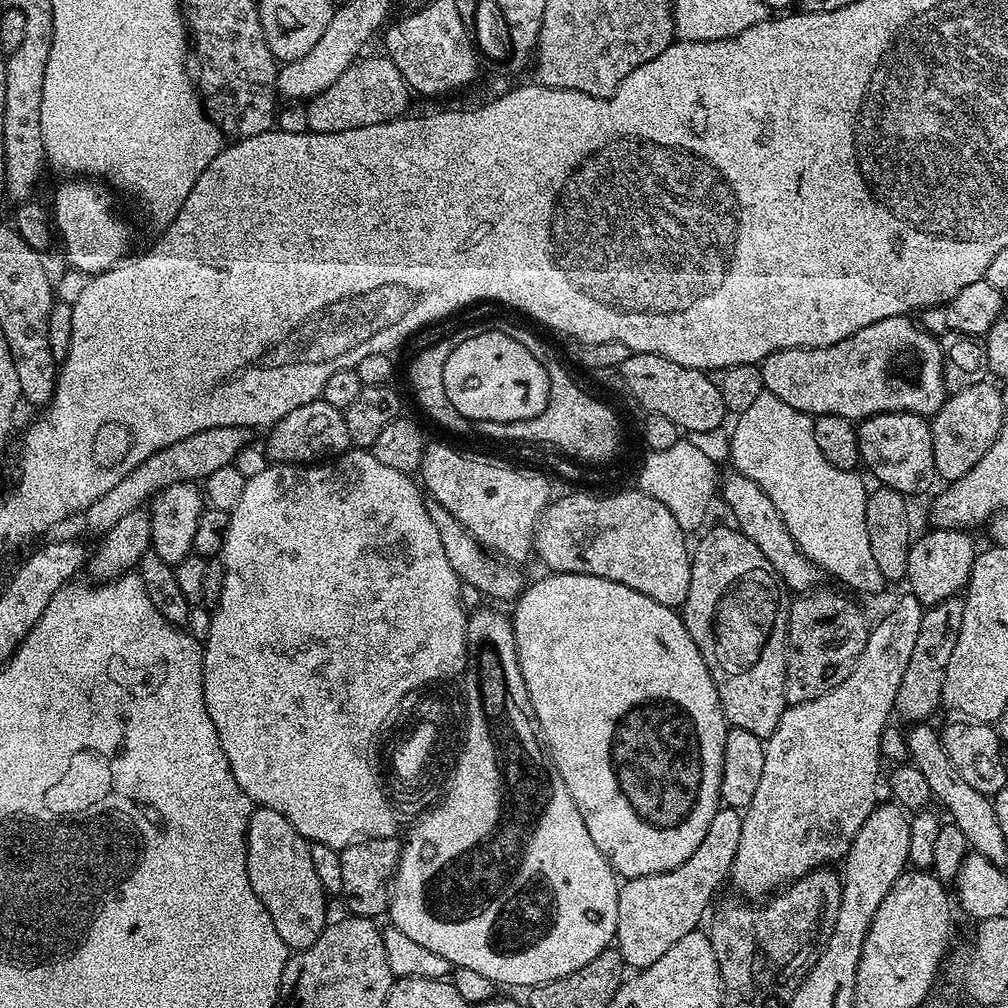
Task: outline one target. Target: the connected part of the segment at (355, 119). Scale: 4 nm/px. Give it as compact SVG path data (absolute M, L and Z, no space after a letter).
M365 55L357 59L356 63L351 64L342 74L342 78L338 78L338 82L330 82L330 86L326 86L322 94L307 101L308 131L334 134L342 130L395 120L409 111L410 89L406 78L402 78L402 70L394 66L388 55L379 55Z

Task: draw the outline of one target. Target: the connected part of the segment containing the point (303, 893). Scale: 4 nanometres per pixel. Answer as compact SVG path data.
M259 806L253 807L252 816L248 819L248 853L246 854L246 870L250 878L250 886L254 886L254 894L266 906L270 918L274 918L274 930L278 930L282 942L290 950L309 948L329 923L328 903L330 897L325 892L322 882L318 882L318 874L314 870L314 862L310 862L310 844L302 834L278 810L270 810Z

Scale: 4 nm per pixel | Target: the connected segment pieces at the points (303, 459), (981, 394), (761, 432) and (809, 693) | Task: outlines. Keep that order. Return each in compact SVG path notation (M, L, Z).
M324 399L315 400L306 406L298 406L298 410L290 410L286 418L282 418L271 428L267 429L268 436L268 460L277 464L314 464L327 462L340 456L350 448L350 434L346 434L346 422L343 411L327 404Z
M992 382L966 386L966 390L951 393L944 405L931 417L932 437L934 438L934 466L937 477L941 481L951 482L962 478L962 474L970 474L978 462L982 462L982 454L994 446L994 438L1002 430L1006 422L1006 406L1002 402L1002 394Z
M764 391L735 420L731 467L758 482L782 514L782 522L786 522L786 530L802 554L823 573L837 576L845 589L853 588L848 589L853 593L882 591L886 581L874 563L866 534L869 489L860 481L859 471L843 472L822 458L818 442L814 442L813 417Z
M824 587L797 595L788 605L788 669L784 683L788 704L813 700L846 682L866 646L870 624L864 621L853 597Z

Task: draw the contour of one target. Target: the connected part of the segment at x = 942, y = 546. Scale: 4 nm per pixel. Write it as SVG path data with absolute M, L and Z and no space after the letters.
M932 528L913 539L908 551L908 574L911 595L919 604L931 606L941 604L952 596L960 596L968 587L972 567L976 561L978 545L971 540L967 531L959 528Z

